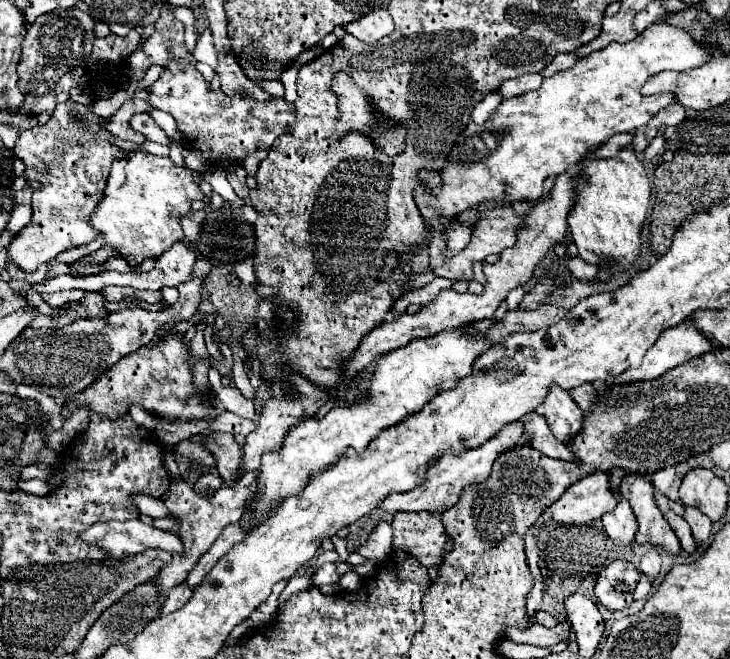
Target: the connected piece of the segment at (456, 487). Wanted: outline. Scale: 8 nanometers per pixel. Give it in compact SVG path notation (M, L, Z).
M513 422L513 424L507 424L499 430L497 436L493 436L491 440L487 440L485 444L481 444L479 448L473 448L473 450L467 450L467 452L461 452L461 454L443 454L433 466L429 466L427 470L427 484L411 490L411 492L403 492L403 494L391 494L387 496L377 510L381 512L431 512L431 514L437 514L437 512L443 512L447 508L451 508L461 490L465 486L471 486L471 484L479 484L479 482L485 482L491 474L491 466L495 462L495 458L503 452L503 450L509 450L513 446L521 446L521 444L529 444L527 442L527 436L523 434L523 426L521 422Z

